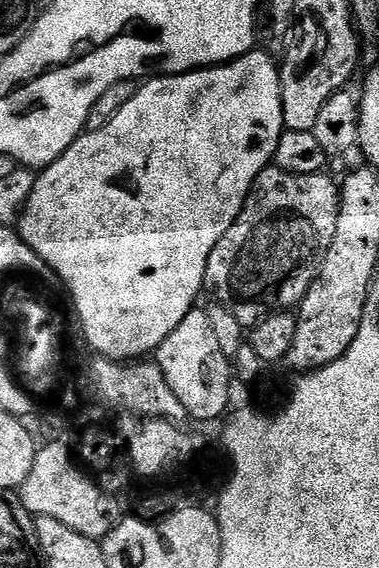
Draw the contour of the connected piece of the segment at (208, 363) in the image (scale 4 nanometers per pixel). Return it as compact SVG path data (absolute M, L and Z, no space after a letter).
M193 309L184 317L181 325L177 325L177 329L173 329L173 333L169 333L165 341L161 341L157 352L157 362L165 381L173 389L177 399L181 401L183 410L188 416L192 415L195 419L221 418L222 420L228 414L227 406L231 403L231 379L233 383L233 363L225 357L225 353L221 353L221 344L217 342L217 332L209 321L209 313L206 309Z

